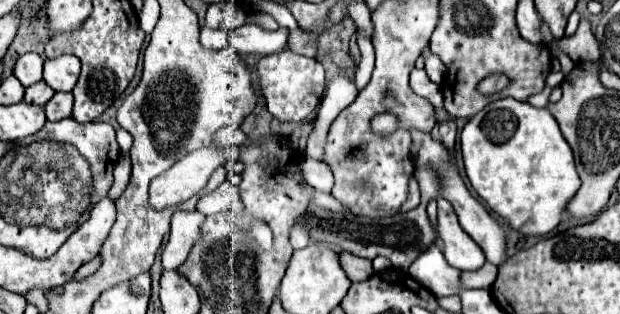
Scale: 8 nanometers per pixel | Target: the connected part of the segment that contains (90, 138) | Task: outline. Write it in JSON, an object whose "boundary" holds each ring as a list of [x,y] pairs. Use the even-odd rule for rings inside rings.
{"boundary":[[[64,118],[60,124],[54,124],[54,130],[48,132],[48,140],[72,144],[90,162],[92,182],[94,182],[92,204],[96,204],[100,200],[100,196],[104,196],[110,190],[110,186],[112,186],[112,170],[114,170],[114,164],[116,164],[116,154],[120,154],[120,146],[116,146],[116,132],[114,132],[114,128],[110,124],[106,124],[106,122],[80,124],[76,120],[72,120],[72,118]]]}

